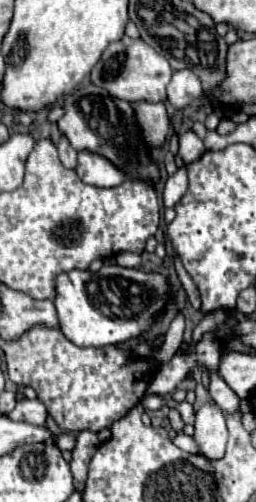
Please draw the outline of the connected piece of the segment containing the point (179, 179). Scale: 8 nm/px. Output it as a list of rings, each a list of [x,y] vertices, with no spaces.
[[[186,166],[178,168],[178,172],[174,176],[168,178],[166,188],[164,188],[164,206],[174,206],[188,190],[188,170]]]

